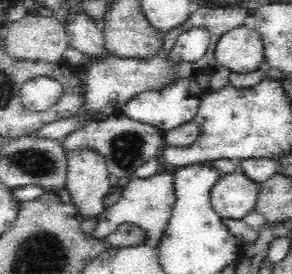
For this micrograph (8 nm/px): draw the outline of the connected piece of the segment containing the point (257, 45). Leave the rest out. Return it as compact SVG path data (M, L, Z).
M233 27L225 31L217 41L214 51L217 66L226 67L231 72L249 73L264 67L263 44L261 36L254 29L249 27Z

